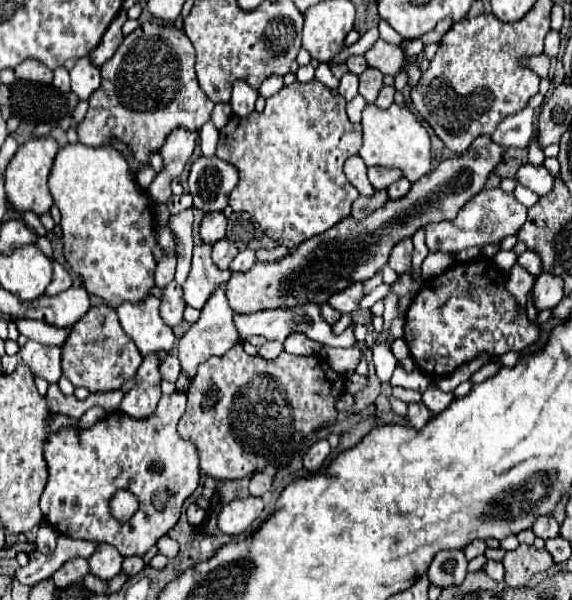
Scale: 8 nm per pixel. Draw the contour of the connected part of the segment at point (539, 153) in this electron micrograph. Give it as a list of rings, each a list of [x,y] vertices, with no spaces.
[[[533,139],[533,141],[531,141],[531,147],[529,147],[529,163],[531,163],[531,165],[541,165],[543,159],[545,159],[543,149],[539,147],[539,141]]]

